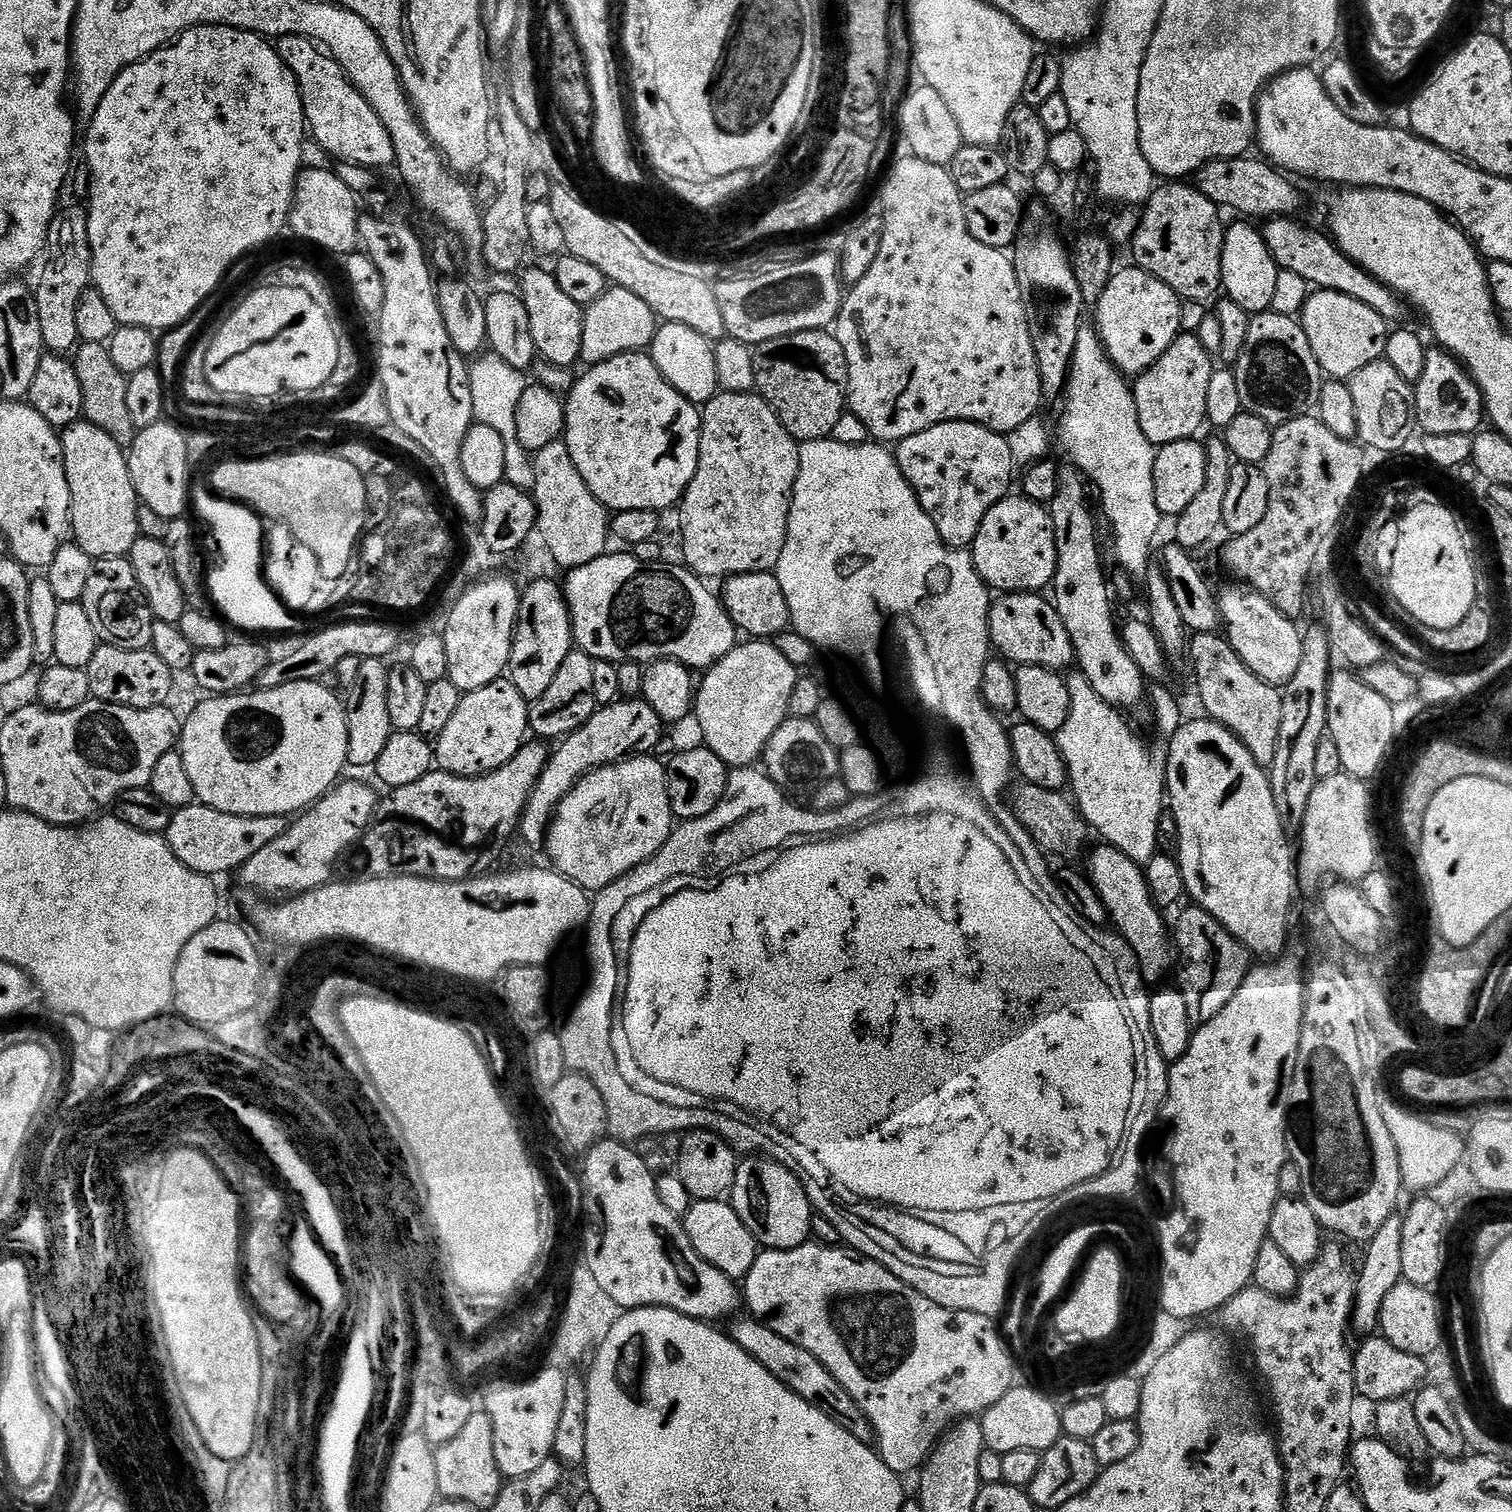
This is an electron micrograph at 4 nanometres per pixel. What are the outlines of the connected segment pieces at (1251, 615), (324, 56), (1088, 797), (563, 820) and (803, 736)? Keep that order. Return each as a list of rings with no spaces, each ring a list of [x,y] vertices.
[[[1236,586],[1240,588],[1228,588],[1223,593],[1219,593],[1220,601],[1220,618],[1223,627],[1232,628],[1226,632],[1227,639],[1230,641],[1232,649],[1246,662],[1246,666],[1258,678],[1262,678],[1266,683],[1273,686],[1285,686],[1294,678],[1294,674],[1301,665],[1303,654],[1303,635],[1301,629],[1296,629],[1297,621],[1293,617],[1287,616],[1286,613],[1278,609],[1266,599],[1262,593],[1254,588],[1247,586]]]
[[[306,36],[279,37],[278,51],[282,62],[286,62],[296,76],[304,103],[304,119],[311,139],[313,136],[320,143],[321,150],[329,152],[333,161],[342,164],[373,170],[391,169],[396,162],[396,150],[390,130],[374,112],[374,106],[348,81],[338,61]]]
[[[1079,670],[1071,671],[1066,678],[1067,688],[1070,690],[1070,700],[1071,700],[1071,710],[1070,714],[1067,716],[1066,722],[1060,727],[1059,731],[1056,733],[1057,744],[1059,749],[1062,750],[1064,761],[1068,764],[1068,777],[1069,777],[1069,785],[1071,791],[1074,790],[1074,794],[1072,793],[1073,799],[1079,808],[1082,817],[1087,821],[1089,827],[1096,833],[1096,831],[1102,835],[1101,839],[1108,844],[1111,844],[1112,847],[1122,850],[1124,854],[1131,861],[1139,864],[1141,866],[1147,865],[1149,861],[1153,859],[1158,852],[1158,844],[1157,844],[1157,828],[1159,818],[1161,817],[1164,807],[1166,804],[1166,785],[1167,785],[1167,754],[1168,754],[1168,746],[1170,743],[1170,737],[1173,736],[1174,733],[1181,727],[1184,723],[1184,717],[1182,717],[1182,710],[1175,698],[1175,696],[1166,688],[1162,687],[1162,684],[1156,684],[1151,687],[1149,693],[1149,701],[1151,704],[1152,700],[1152,708],[1154,710],[1154,718],[1156,720],[1156,726],[1158,728],[1158,742],[1154,748],[1150,748],[1133,730],[1133,728],[1127,724],[1125,716],[1119,709],[1113,708],[1110,704],[1108,704],[1102,697],[1091,691],[1088,687],[1087,681],[1084,679],[1083,672]]]
[[[636,754],[620,760],[617,764],[595,768],[590,775],[583,776],[573,786],[566,798],[562,798],[552,815],[546,837],[546,853],[552,859],[551,867],[589,893],[596,894],[649,860],[672,833],[674,817],[668,793],[668,774],[663,763],[659,764],[648,756],[651,755]]]
[[[787,719],[774,730],[770,742],[764,748],[762,768],[782,790],[808,788],[815,790],[827,780],[837,779],[840,771],[840,752],[826,740],[815,719]]]

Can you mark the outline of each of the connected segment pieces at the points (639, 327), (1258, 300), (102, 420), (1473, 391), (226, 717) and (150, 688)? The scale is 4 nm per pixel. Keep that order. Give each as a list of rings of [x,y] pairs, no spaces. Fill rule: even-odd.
[[[609,287],[593,304],[583,309],[583,315],[580,360],[586,362],[585,365],[601,364],[623,352],[644,352],[652,347],[658,317],[642,298],[638,298],[638,294],[630,290]]]
[[[1240,222],[1244,224],[1227,225],[1224,233],[1224,245],[1222,246],[1222,292],[1227,299],[1238,302],[1238,306],[1242,306],[1242,310],[1246,310],[1250,314],[1259,314],[1267,312],[1274,302],[1274,290],[1277,289],[1278,276],[1281,272],[1278,265],[1274,262],[1274,258],[1270,254],[1270,250],[1264,241],[1264,233],[1259,227],[1256,228],[1255,223]]]
[[[98,342],[81,343],[75,349],[72,365],[78,374],[78,383],[82,385],[83,419],[98,426],[98,430],[106,430],[106,434],[110,434],[110,438],[114,438],[120,448],[131,448],[138,429],[130,419],[126,403],[128,377],[122,374],[122,370],[118,370],[118,366],[114,366],[114,358],[110,358],[108,345]]]
[[[1432,346],[1426,354],[1426,366],[1422,366],[1422,378],[1414,386],[1416,394],[1415,423],[1424,436],[1438,434],[1466,434],[1472,436],[1481,431],[1480,423],[1486,420],[1484,396],[1476,379],[1468,369],[1442,347]]]
[[[315,680],[290,682],[286,686],[277,688],[248,690],[243,694],[212,696],[204,698],[204,701],[189,714],[188,720],[186,716],[180,729],[178,751],[182,754],[182,762],[186,762],[186,770],[190,774],[190,782],[194,782],[194,790],[199,803],[208,804],[214,810],[222,810],[226,814],[239,816],[291,817],[293,814],[300,814],[311,808],[317,800],[332,791],[334,785],[341,779],[340,771],[348,764],[348,713],[341,697],[330,691],[324,683]]]
[[[100,644],[94,658],[90,658],[86,671],[92,691],[91,699],[107,704],[146,710],[167,705],[172,696],[174,673],[170,666],[166,666],[166,662],[162,662],[162,658],[158,658],[156,652],[147,648],[118,650],[118,646]]]

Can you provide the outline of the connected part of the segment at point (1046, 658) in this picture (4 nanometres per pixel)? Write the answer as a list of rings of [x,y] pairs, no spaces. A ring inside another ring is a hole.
[[[1009,592],[993,599],[988,616],[991,647],[996,652],[997,650],[1000,651],[1001,653],[997,653],[1005,661],[1011,662],[1016,666],[1029,664],[1030,666],[1042,666],[1053,670],[1071,669],[1076,659],[1076,650],[1070,640],[1070,634],[1066,630],[1066,626],[1062,626],[1062,618],[1058,614],[1055,603],[1051,599],[1043,600],[1042,597],[1043,595],[1035,592]]]

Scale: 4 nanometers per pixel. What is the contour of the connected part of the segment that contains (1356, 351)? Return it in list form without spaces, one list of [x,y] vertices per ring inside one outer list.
[[[1323,290],[1313,291],[1307,297],[1302,323],[1306,338],[1310,338],[1310,350],[1314,350],[1314,358],[1318,358],[1320,371],[1325,377],[1341,382],[1351,380],[1362,366],[1370,366],[1370,362],[1383,357],[1390,331],[1389,321],[1366,303],[1358,302],[1358,298]]]

